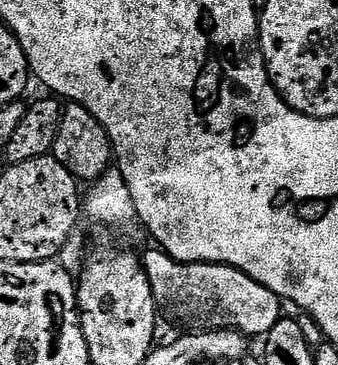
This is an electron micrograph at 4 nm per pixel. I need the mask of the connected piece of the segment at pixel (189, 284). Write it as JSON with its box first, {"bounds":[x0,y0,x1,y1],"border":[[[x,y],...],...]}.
{"bounds":[141,247,283,337],"border":[[[157,247],[141,256],[157,310],[176,323],[197,330],[232,330],[263,337],[283,316],[282,300],[246,273],[221,263],[182,263]]]}

